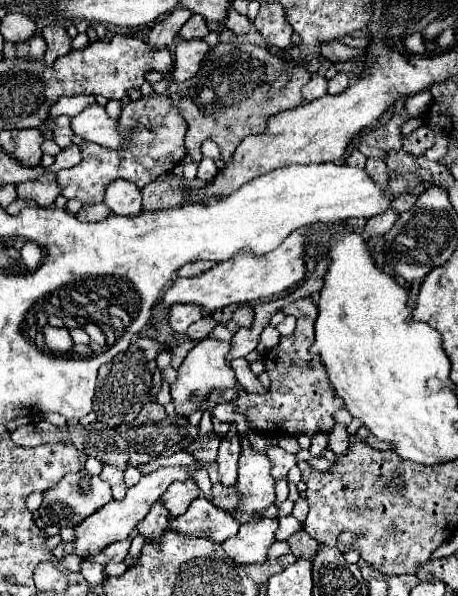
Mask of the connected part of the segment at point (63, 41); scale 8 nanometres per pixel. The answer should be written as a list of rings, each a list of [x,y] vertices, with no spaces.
[[[43,27],[41,35],[45,37],[47,41],[47,53],[45,53],[45,63],[53,63],[57,57],[63,57],[65,53],[71,51],[71,37],[69,33],[63,29],[63,27]]]

